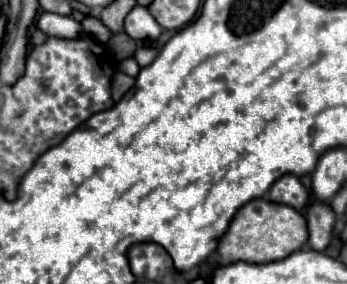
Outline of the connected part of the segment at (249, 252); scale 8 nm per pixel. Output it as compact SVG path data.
M253 199L243 205L237 215L233 217L229 231L221 237L217 247L217 261L219 263L233 263L233 259L241 259L245 263L271 263L289 257L291 253L299 251L309 241L307 221L305 217L289 207L271 203L267 199Z

